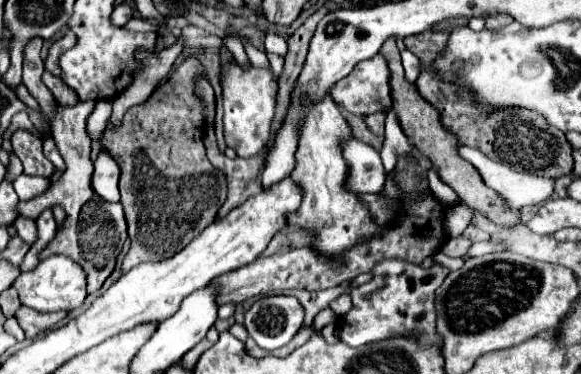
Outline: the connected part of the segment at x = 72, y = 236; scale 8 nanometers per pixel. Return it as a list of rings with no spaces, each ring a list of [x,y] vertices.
[[[81,101],[69,109],[59,107],[59,113],[51,123],[51,135],[53,135],[53,141],[61,157],[65,159],[67,169],[61,175],[61,179],[53,183],[45,195],[19,203],[19,215],[34,220],[45,209],[51,209],[55,205],[59,205],[67,213],[65,225],[59,229],[59,235],[55,237],[55,241],[51,241],[51,245],[43,249],[41,257],[47,257],[51,253],[65,253],[73,257],[87,271],[87,291],[89,293],[97,291],[103,285],[103,281],[111,275],[115,267],[115,259],[123,247],[123,241],[127,239],[127,225],[125,225],[121,203],[105,203],[91,189],[93,163],[89,159],[91,139],[87,135],[87,117],[93,113],[93,109],[95,109],[95,101]]]

